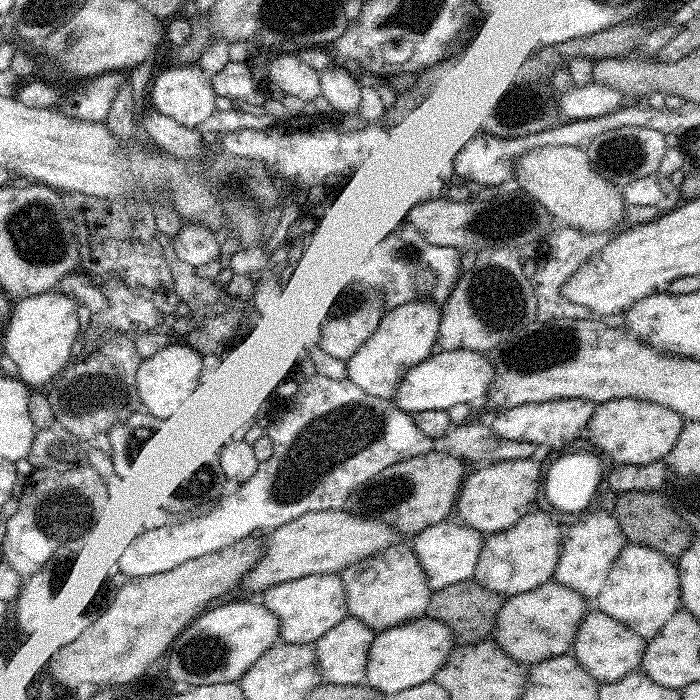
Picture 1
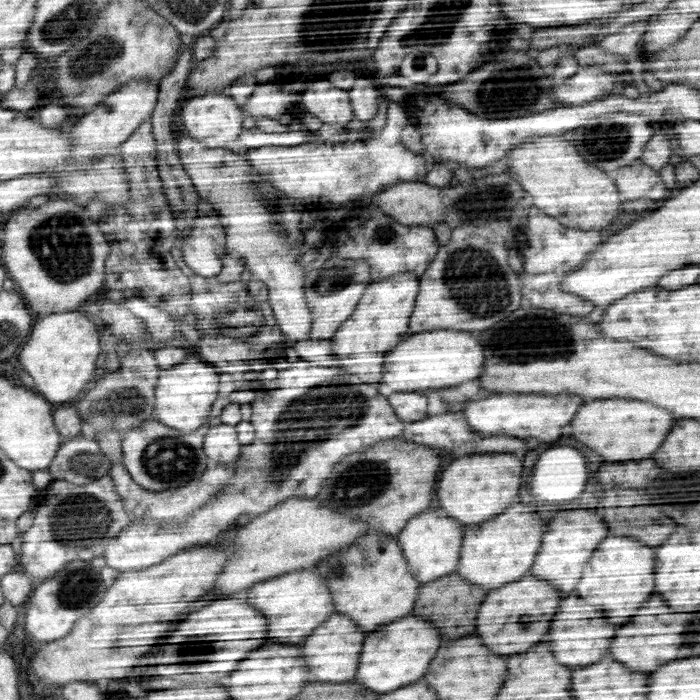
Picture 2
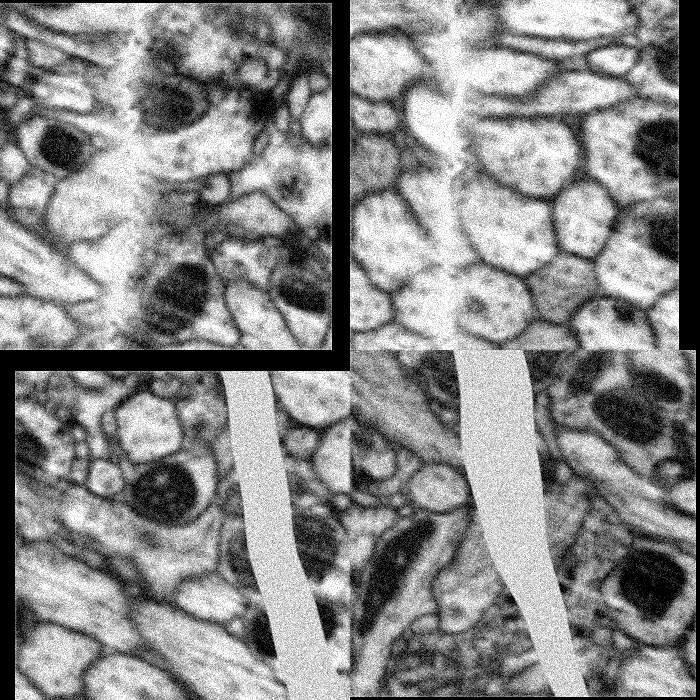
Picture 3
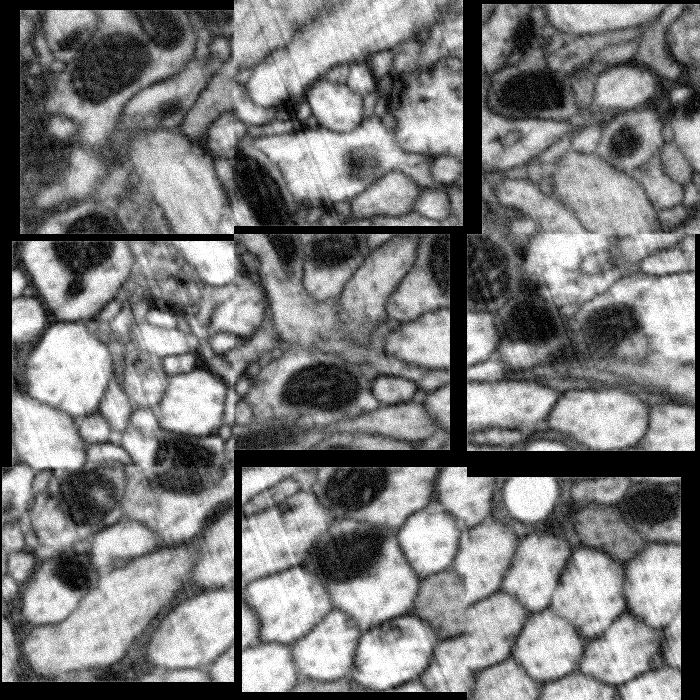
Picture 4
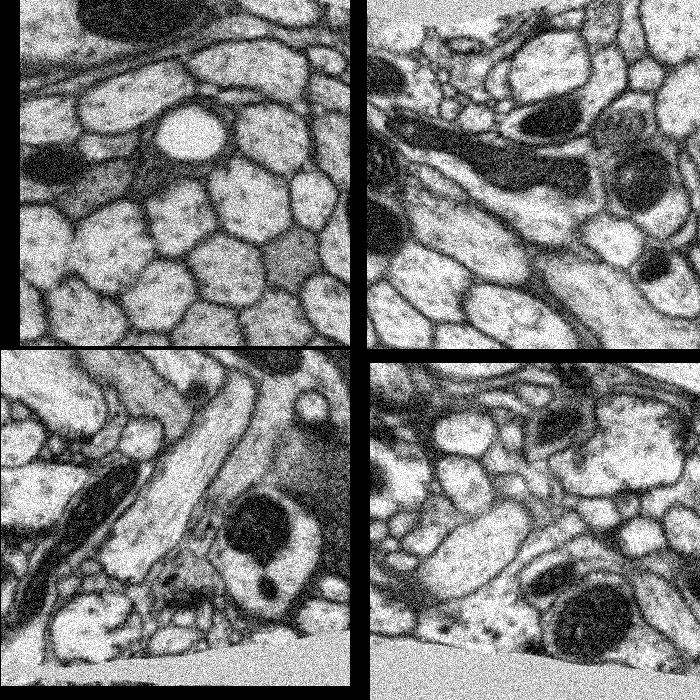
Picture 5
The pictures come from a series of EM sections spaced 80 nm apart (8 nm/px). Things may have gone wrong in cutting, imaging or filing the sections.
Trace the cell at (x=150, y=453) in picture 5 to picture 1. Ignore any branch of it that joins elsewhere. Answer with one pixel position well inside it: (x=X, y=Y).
(x=187, y=93)

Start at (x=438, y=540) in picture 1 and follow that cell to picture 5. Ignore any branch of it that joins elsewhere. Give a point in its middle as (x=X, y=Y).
(x=312, y=199)

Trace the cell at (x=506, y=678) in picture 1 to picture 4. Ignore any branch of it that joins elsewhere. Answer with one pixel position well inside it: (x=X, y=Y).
(x=461, y=674)

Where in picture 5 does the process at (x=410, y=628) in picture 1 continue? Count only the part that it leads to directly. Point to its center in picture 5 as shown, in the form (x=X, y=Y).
(x=334, y=310)

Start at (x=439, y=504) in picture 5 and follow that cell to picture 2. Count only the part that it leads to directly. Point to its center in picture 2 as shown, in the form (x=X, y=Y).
(x=636, y=180)

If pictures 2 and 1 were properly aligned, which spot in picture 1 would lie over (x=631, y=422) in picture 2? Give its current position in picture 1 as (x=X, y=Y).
(x=636, y=426)

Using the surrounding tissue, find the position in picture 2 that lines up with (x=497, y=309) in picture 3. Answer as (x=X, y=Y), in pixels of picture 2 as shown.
(x=506, y=624)

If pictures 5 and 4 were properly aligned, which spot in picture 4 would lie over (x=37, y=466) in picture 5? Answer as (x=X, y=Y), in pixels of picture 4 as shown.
(x=318, y=133)

